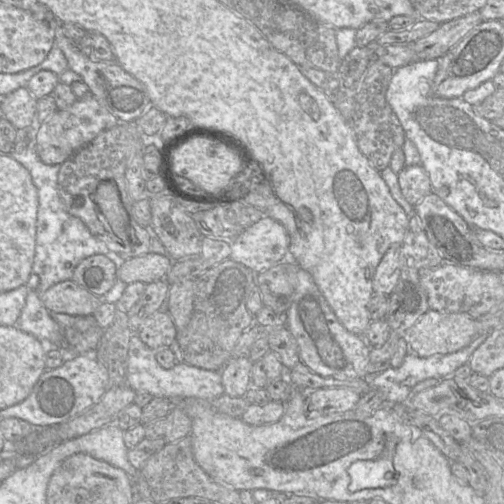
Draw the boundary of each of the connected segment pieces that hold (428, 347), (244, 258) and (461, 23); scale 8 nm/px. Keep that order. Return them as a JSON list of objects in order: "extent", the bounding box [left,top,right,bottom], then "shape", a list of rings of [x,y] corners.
[{"extent":[404,309,477,358],"shape":[[[429,309],[404,333],[409,353],[427,358],[438,354],[450,354],[467,347],[477,336],[477,320],[464,313],[441,313]]]},{"extent":[229,215,290,273],"shape":[[[268,215],[229,241],[230,259],[255,273],[268,270],[289,257],[290,237],[285,227]]]},{"extent":[412,11,483,61],"shape":[[[479,11],[441,23],[431,34],[412,43],[417,61],[440,59],[483,22]]]}]

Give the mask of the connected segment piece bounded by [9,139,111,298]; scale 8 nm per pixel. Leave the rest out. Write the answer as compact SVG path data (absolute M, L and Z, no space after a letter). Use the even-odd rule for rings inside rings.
M35 139L30 140L24 151L12 151L9 155L29 171L38 192L36 247L32 271L39 276L36 292L41 298L51 286L71 279L75 267L83 259L95 254L107 256L111 250L91 234L81 219L67 212L57 188L60 165L48 165L40 160Z

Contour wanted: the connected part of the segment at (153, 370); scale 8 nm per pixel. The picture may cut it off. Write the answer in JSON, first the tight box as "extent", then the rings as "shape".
{"extent":[126,334,224,402],"shape":[[[133,334],[129,341],[126,383],[136,393],[148,393],[154,398],[167,398],[175,402],[192,398],[212,402],[224,394],[220,371],[194,367],[185,362],[176,363],[171,369],[164,369],[157,362],[156,351],[147,346],[137,334]]]}

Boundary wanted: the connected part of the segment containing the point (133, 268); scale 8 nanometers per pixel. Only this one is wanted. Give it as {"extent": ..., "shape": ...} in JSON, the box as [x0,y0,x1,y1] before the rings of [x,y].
{"extent":[117,252,173,284],"shape":[[[149,252],[126,259],[117,268],[117,278],[126,284],[133,282],[149,284],[158,280],[165,280],[173,262],[171,257]]]}

